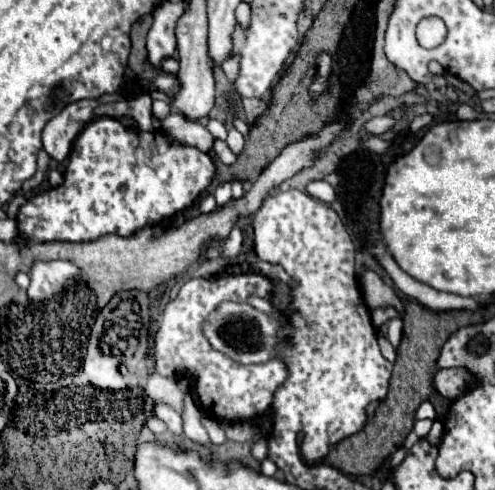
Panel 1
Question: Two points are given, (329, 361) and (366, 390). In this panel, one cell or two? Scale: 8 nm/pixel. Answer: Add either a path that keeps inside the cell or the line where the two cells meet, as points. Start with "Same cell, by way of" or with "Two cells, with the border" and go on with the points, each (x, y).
Same cell, by way of (352, 361)

